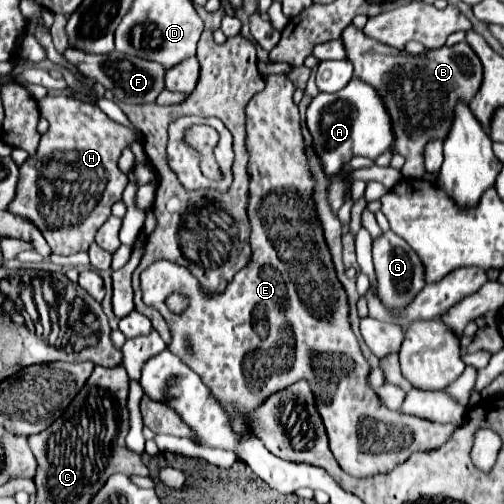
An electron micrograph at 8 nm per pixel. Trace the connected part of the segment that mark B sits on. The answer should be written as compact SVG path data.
M354 25L344 29L342 41L346 41L346 59L354 63L354 77L374 87L386 105L394 133L392 149L406 159L402 175L406 179L420 179L424 175L424 147L434 139L444 141L450 133L456 105L470 103L478 93L484 79L482 61L466 41L452 47L426 49L422 55L410 55L370 39Z

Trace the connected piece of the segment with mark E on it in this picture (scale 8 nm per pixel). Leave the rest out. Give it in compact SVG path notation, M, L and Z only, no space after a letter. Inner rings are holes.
M268 75L264 81L266 89L254 95L246 105L246 149L250 157L248 217L252 223L250 245L254 245L250 263L234 275L234 279L222 293L206 293L202 291L200 281L186 267L174 265L172 261L156 261L140 275L144 303L164 315L172 333L168 349L176 353L186 365L190 365L194 373L200 375L216 401L228 411L230 425L238 437L252 435L250 415L258 409L258 405L262 405L276 391L282 391L292 383L306 379L314 393L316 409L326 427L330 451L342 471L360 479L374 477L374 471L390 471L418 449L432 449L446 443L450 431L454 431L456 425L430 423L420 417L390 411L380 405L374 391L368 387L366 377L370 367L350 329L348 299L336 279L330 251L324 243L322 227L316 219L310 197L314 179L306 167L298 105L292 101L296 87L286 75ZM172 291L180 291L190 297L190 307L186 309L186 313L174 315L168 311L164 299ZM184 337L190 339L190 351L186 351L184 347Z

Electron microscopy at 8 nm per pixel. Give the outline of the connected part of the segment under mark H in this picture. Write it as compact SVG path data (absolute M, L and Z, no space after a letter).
M46 95L40 103L38 103L38 109L40 109L40 115L44 115L48 119L48 131L42 135L40 139L40 145L38 145L38 151L34 157L28 157L26 163L22 165L22 181L18 183L18 197L12 201L10 205L10 213L18 213L20 217L30 217L30 221L34 221L34 225L38 225L38 229L42 231L42 235L46 237L50 249L58 255L72 255L72 253L78 253L78 251L88 251L88 247L94 243L94 237L96 237L96 231L102 227L102 223L110 217L110 207L112 203L116 203L118 199L122 199L122 191L124 187L128 185L128 175L124 175L120 169L118 169L118 157L120 153L130 147L134 141L136 141L136 133L130 131L128 127L112 121L98 105L90 105L90 103L84 103L84 101L78 101L74 97L66 97L66 95Z

